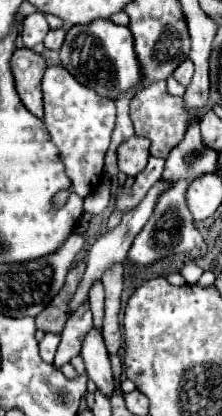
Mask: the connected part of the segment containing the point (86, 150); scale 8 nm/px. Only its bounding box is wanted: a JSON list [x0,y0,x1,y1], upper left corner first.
[43,67,115,197]

